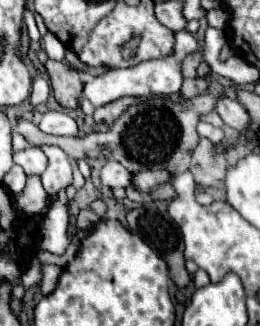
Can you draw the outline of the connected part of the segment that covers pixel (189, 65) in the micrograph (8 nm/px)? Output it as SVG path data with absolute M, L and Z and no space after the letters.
M200 52L188 54L188 56L184 58L184 62L182 62L182 74L184 74L186 78L196 78L196 68L198 68L200 62L202 62L202 54L200 54Z

